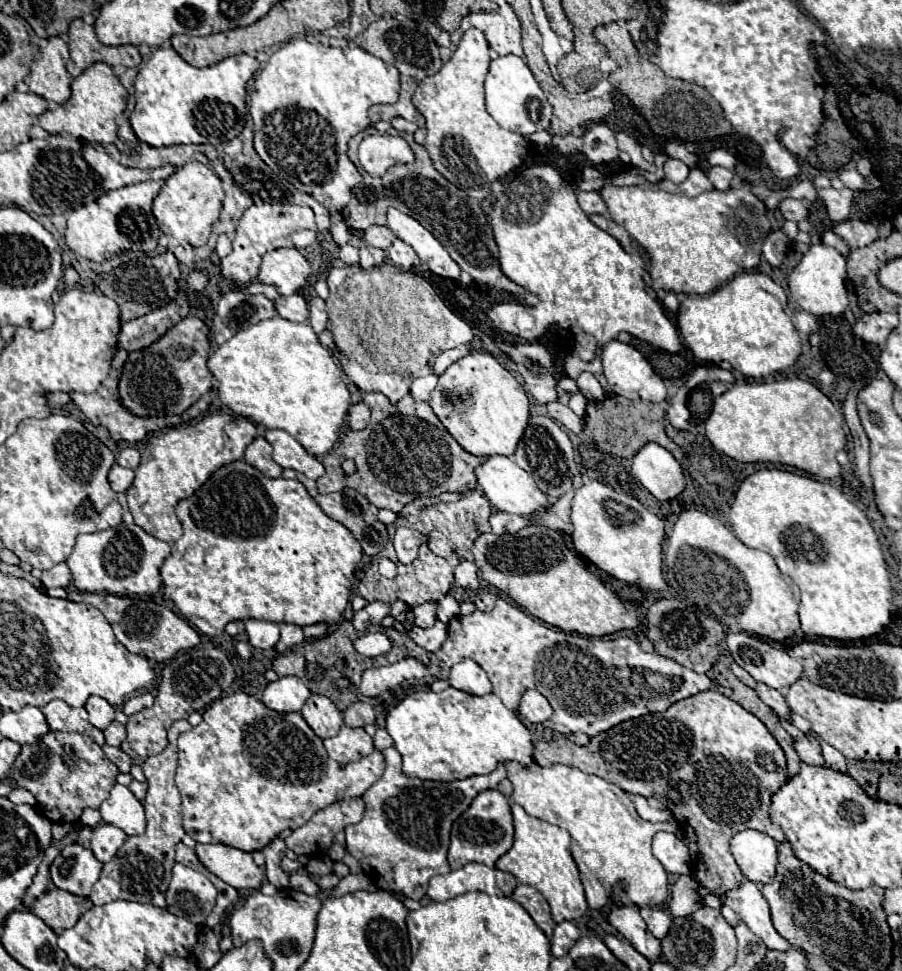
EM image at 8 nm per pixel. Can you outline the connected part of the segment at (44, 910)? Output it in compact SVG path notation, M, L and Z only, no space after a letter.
M50 889L36 899L34 913L56 933L70 929L94 903L88 897L78 897L62 889Z

